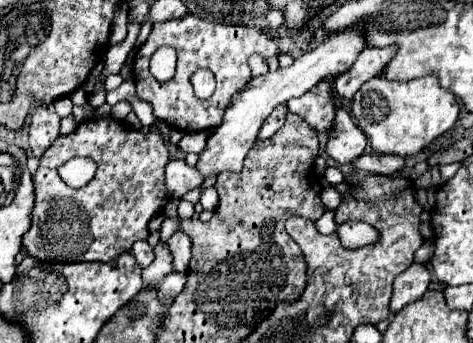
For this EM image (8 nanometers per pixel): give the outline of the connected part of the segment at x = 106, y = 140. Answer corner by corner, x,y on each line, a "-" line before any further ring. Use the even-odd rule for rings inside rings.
113,118
81,122
69,136
59,136
59,140
55,140
55,144
51,144
39,160
39,170
33,176
35,206
31,212
31,228
23,236
23,248
45,262
113,262
117,256
127,252
133,242
149,240
147,222
167,204
163,184
167,162
169,152
157,130
141,134
-
75,156
89,156
97,162
95,178
79,190
69,188
57,174
57,168

